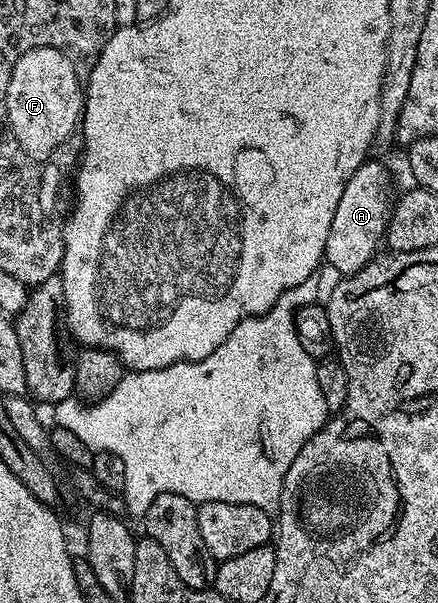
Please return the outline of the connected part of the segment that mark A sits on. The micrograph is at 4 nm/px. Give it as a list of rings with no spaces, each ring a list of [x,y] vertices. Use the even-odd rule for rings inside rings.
[[[367,159],[351,175],[351,180],[347,181],[336,205],[331,230],[327,235],[327,245],[324,246],[326,264],[329,263],[342,276],[351,275],[365,267],[384,238],[392,204],[393,196],[391,197],[386,169],[379,162]]]

